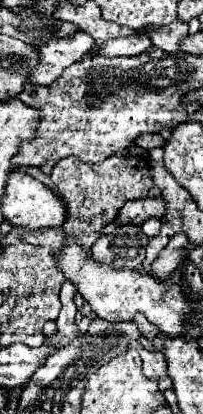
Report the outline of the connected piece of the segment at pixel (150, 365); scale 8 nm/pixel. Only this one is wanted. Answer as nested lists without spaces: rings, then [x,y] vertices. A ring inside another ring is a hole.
[[[136,345],[136,351],[140,353],[142,357],[142,363],[144,363],[144,375],[148,375],[150,379],[158,381],[160,385],[160,391],[164,389],[170,389],[172,387],[172,381],[166,373],[166,359],[164,359],[164,353],[162,351],[146,351],[142,349],[140,345]]]

